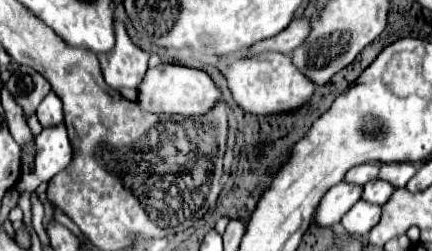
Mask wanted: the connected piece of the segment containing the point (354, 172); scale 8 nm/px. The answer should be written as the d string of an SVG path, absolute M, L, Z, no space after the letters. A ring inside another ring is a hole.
M379 163L357 165L357 167L353 167L353 169L345 175L345 181L347 181L347 183L353 183L353 185L365 185L367 181L371 181L371 179L377 177L377 171L379 171Z

